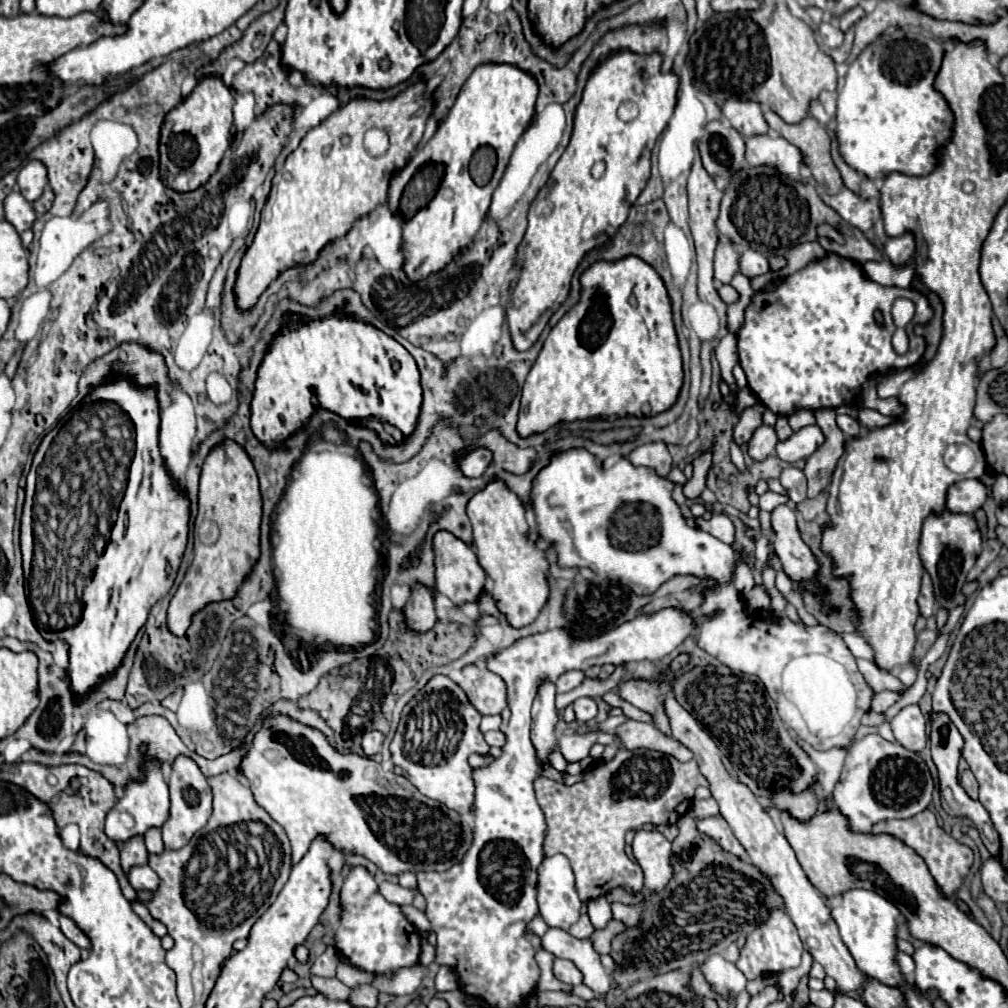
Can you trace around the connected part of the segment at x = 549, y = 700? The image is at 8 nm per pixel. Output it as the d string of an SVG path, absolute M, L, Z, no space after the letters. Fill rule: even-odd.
M545 682L539 688L539 694L533 702L533 726L531 726L531 740L533 746L537 750L537 758L541 762L549 762L547 754L557 748L557 740L555 740L555 726L559 720L557 708L555 708L555 684Z

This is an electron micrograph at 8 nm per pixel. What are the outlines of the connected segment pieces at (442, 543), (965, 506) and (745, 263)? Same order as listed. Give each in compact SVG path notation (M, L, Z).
M437 532L433 538L433 548L435 548L435 580L437 580L437 592L445 594L455 606L467 604L467 602L477 602L483 586L485 586L485 570L479 566L477 556L471 546L465 542L457 540L449 532Z
M961 480L949 486L945 510L953 514L973 514L983 506L987 498L987 486L981 480Z
M741 250L739 272L743 272L747 278L751 278L757 274L765 274L767 270L769 270L769 262L765 256L761 256L755 250Z

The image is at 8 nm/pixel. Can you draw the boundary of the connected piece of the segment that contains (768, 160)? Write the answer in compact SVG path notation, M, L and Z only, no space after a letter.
M755 134L753 138L745 138L745 158L751 166L775 166L781 174L785 174L787 178L795 178L795 180L803 180L809 182L811 178L801 176L801 166L803 166L803 156L801 152L791 146L785 138L781 136L771 136L767 134Z

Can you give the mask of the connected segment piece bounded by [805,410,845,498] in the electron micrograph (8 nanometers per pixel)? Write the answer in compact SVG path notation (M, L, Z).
M817 410L814 412L814 416L816 424L821 428L827 440L805 462L805 476L809 482L809 498L815 498L826 490L835 466L845 450L845 436L835 424L835 410Z

